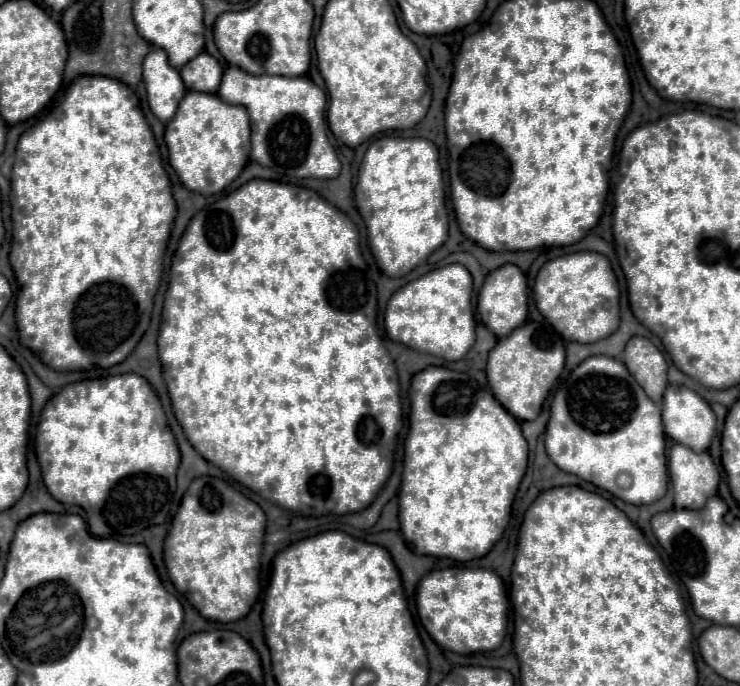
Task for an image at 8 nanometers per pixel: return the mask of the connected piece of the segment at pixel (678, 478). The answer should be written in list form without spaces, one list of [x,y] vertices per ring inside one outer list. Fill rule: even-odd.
[[[679,443],[669,453],[669,477],[677,509],[703,507],[719,485],[719,471],[709,453],[695,453]]]

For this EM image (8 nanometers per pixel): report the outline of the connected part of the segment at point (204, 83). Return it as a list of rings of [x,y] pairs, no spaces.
[[[201,51],[181,69],[181,79],[189,91],[217,93],[221,75],[223,75],[221,63],[215,57],[211,57],[207,51]]]

